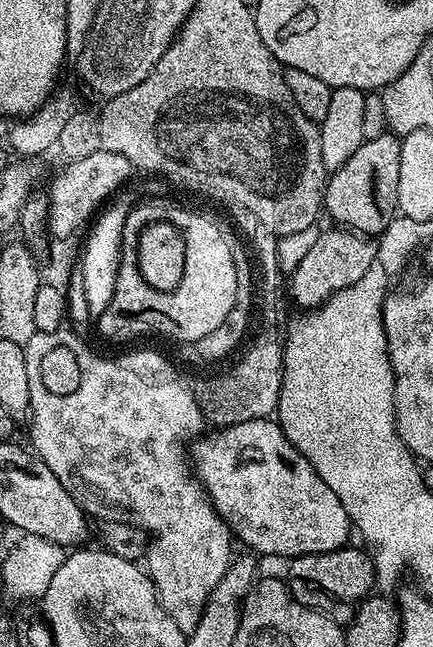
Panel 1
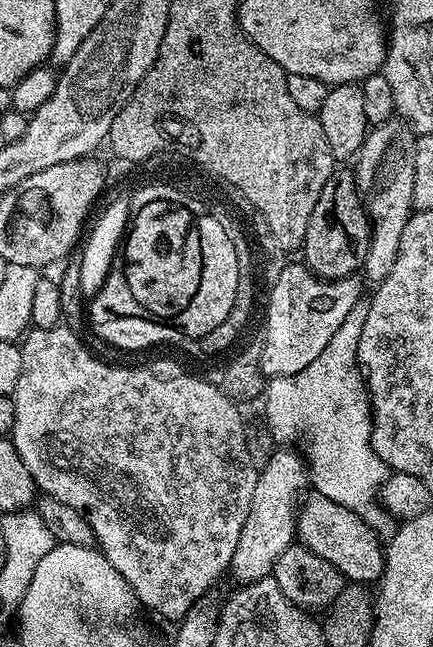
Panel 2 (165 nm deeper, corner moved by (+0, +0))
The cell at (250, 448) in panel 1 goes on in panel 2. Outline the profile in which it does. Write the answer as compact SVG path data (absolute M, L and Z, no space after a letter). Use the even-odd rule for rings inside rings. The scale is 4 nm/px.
M319 494L310 496L301 503L296 514L299 543L318 554L318 558L326 558L330 566L342 573L345 581L375 585L383 577L386 559L386 548L381 537L354 510L338 506L338 502Z

